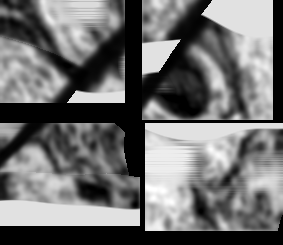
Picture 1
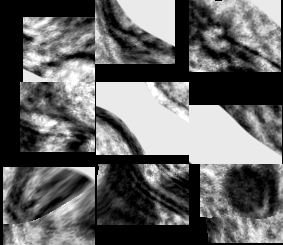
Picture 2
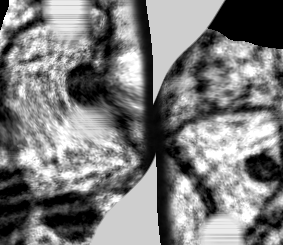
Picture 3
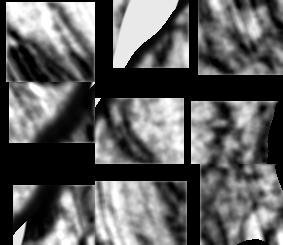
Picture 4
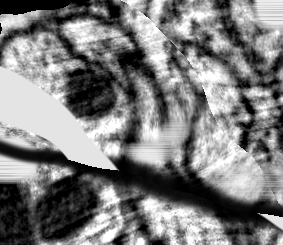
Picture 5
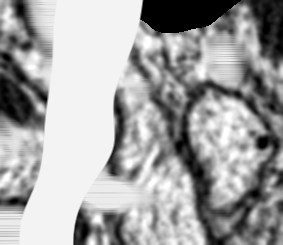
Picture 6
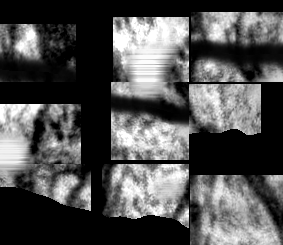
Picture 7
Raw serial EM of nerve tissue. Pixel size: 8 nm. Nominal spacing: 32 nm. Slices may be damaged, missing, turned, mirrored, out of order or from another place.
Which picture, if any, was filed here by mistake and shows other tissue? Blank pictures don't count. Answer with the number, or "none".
none

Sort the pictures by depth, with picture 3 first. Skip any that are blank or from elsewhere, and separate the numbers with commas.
3, 2, 1, 6, 7, 5, 4

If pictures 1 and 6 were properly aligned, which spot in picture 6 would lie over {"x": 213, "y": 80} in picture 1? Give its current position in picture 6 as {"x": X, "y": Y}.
{"x": 92, "y": 218}

